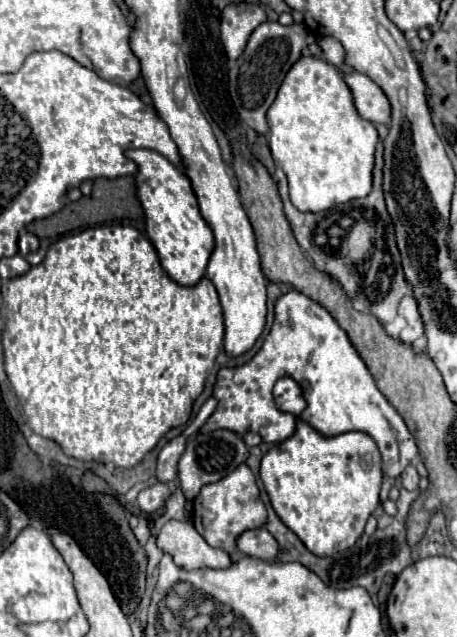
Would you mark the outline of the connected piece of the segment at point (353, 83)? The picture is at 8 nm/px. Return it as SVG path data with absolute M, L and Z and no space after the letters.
M353 71L345 77L359 115L371 123L389 123L391 121L391 103L379 85L375 85L367 75Z

